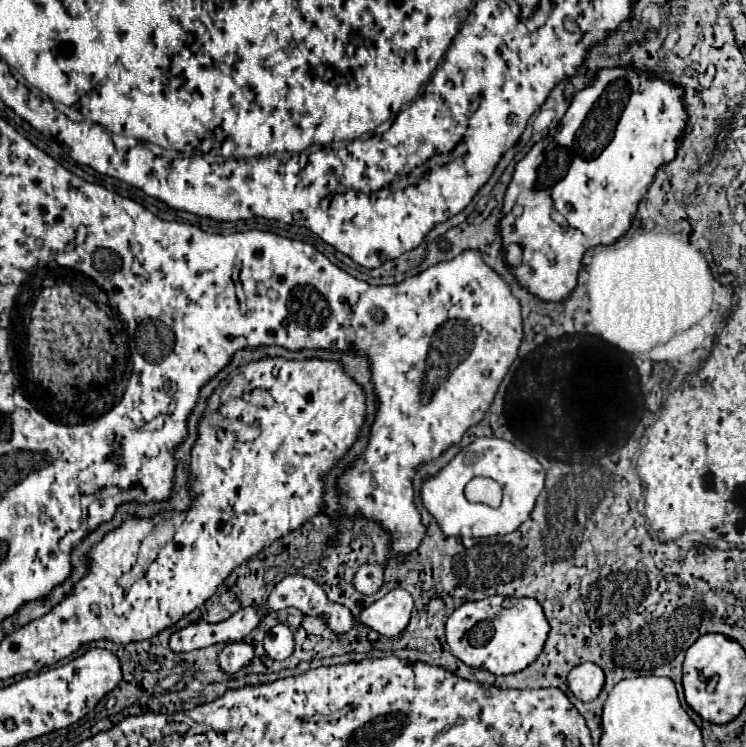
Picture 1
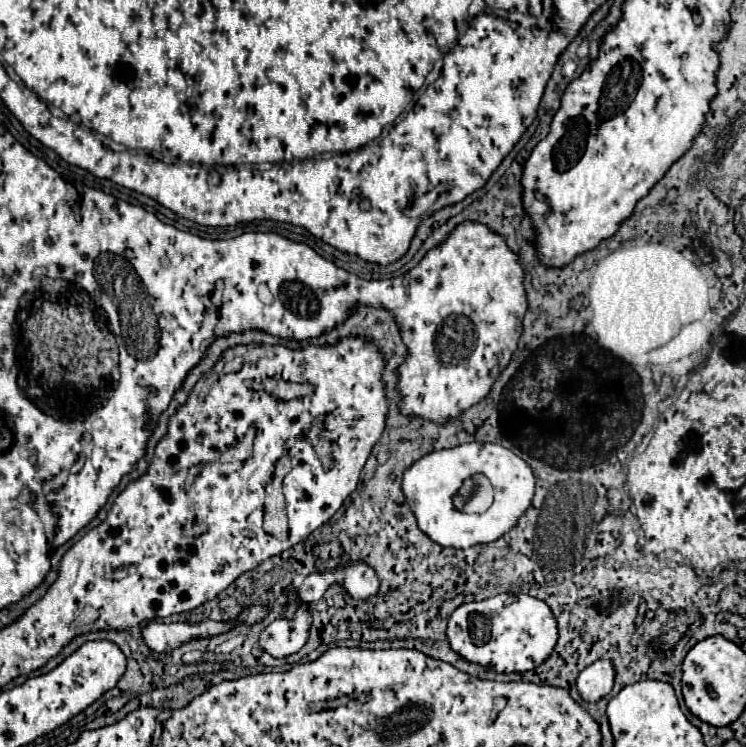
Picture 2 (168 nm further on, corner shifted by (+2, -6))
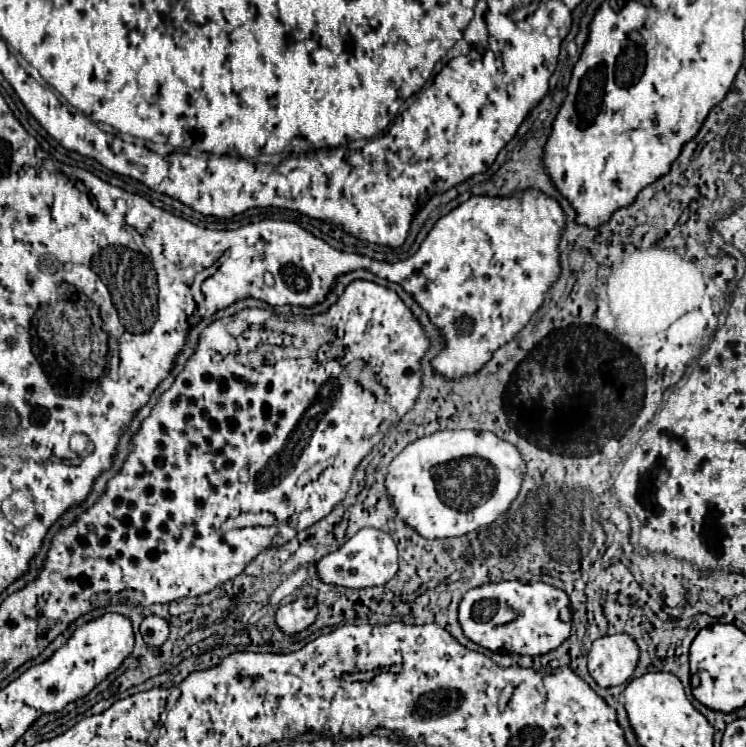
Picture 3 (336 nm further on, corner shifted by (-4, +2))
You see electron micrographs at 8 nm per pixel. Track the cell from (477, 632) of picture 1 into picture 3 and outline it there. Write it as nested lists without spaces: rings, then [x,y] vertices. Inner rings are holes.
[[[512,580],[512,582],[488,582],[482,586],[476,586],[472,590],[468,590],[460,602],[460,624],[462,630],[466,634],[466,638],[470,638],[472,642],[476,642],[482,648],[488,648],[492,652],[512,652],[512,654],[528,654],[528,656],[538,656],[538,654],[546,654],[550,650],[556,650],[568,636],[570,636],[570,628],[572,628],[572,618],[570,618],[570,598],[564,590],[554,588],[550,584],[544,582],[520,582],[520,580]]]

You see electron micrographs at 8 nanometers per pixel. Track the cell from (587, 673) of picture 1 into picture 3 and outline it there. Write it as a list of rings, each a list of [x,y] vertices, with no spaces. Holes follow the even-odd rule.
[[[612,634],[592,642],[588,654],[588,670],[598,686],[626,684],[640,658],[640,648],[630,634]]]

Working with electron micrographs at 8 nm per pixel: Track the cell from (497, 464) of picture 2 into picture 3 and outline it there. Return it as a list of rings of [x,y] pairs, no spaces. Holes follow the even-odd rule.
[[[440,430],[430,436],[418,438],[410,442],[388,466],[386,474],[386,492],[392,500],[392,508],[398,518],[402,518],[412,530],[416,530],[424,538],[450,538],[464,536],[480,526],[494,522],[500,514],[504,514],[512,500],[520,492],[522,476],[526,472],[526,464],[510,442],[498,438],[492,432],[476,432],[476,430]]]

